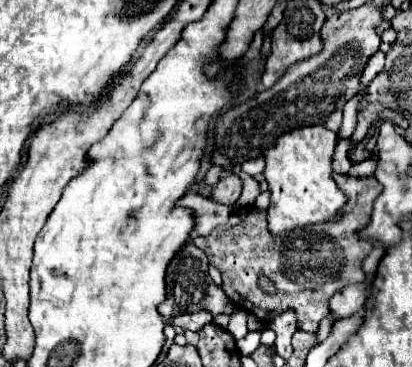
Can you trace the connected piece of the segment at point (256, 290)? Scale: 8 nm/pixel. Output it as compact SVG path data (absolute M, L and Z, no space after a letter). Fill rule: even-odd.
M332 173L332 179L346 193L348 201L334 219L312 225L310 237L290 237L292 233L274 235L268 231L266 213L244 209L238 213L236 225L214 229L208 237L194 239L194 243L208 255L210 265L222 273L222 291L234 305L248 309L248 313L264 323L292 309L296 313L298 329L316 333L318 323L328 315L330 297L346 285L364 281L360 265L372 245L360 231L370 223L372 207L382 193L382 187L376 183L374 175L356 179L352 175ZM260 275L276 285L276 293L266 293L260 287Z

